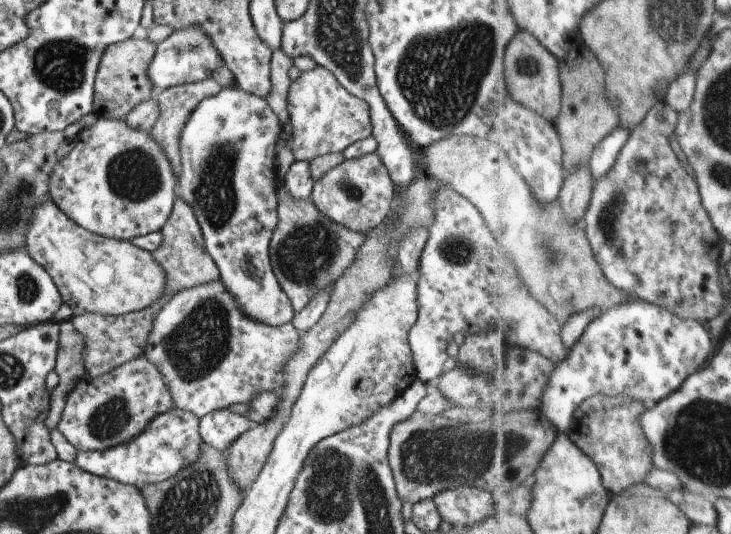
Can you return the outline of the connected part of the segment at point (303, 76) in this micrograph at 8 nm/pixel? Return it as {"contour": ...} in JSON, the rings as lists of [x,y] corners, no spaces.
{"contour":[[[316,65],[312,70],[301,72],[299,78],[289,87],[288,110],[293,128],[291,151],[296,161],[312,160],[326,153],[342,153],[352,143],[370,136],[373,131],[369,107],[365,100],[348,92],[325,68]]]}

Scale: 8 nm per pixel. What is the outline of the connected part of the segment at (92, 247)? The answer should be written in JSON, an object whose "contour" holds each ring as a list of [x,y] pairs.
{"contour":[[[52,200],[42,201],[31,214],[31,223],[25,232],[24,249],[52,277],[60,291],[63,302],[70,306],[74,316],[84,313],[103,315],[123,315],[139,311],[155,303],[165,293],[165,272],[155,261],[153,255],[140,250],[129,241],[98,236],[80,225],[77,225]]]}

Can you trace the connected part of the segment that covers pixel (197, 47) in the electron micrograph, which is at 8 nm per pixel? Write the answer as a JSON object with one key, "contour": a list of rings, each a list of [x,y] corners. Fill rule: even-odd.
{"contour":[[[200,25],[187,26],[187,29],[176,29],[168,38],[157,43],[152,62],[147,73],[157,92],[164,89],[197,83],[212,77],[212,72],[222,64],[223,60],[212,39],[201,29]]]}

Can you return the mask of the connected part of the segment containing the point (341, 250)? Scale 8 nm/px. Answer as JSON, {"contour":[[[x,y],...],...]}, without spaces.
{"contour":[[[281,182],[277,189],[277,197],[279,221],[269,242],[269,257],[279,285],[288,295],[294,312],[299,313],[311,301],[318,282],[337,280],[354,264],[357,252],[368,237],[363,232],[350,230],[329,219],[317,209],[311,198],[302,200],[293,197]]]}

